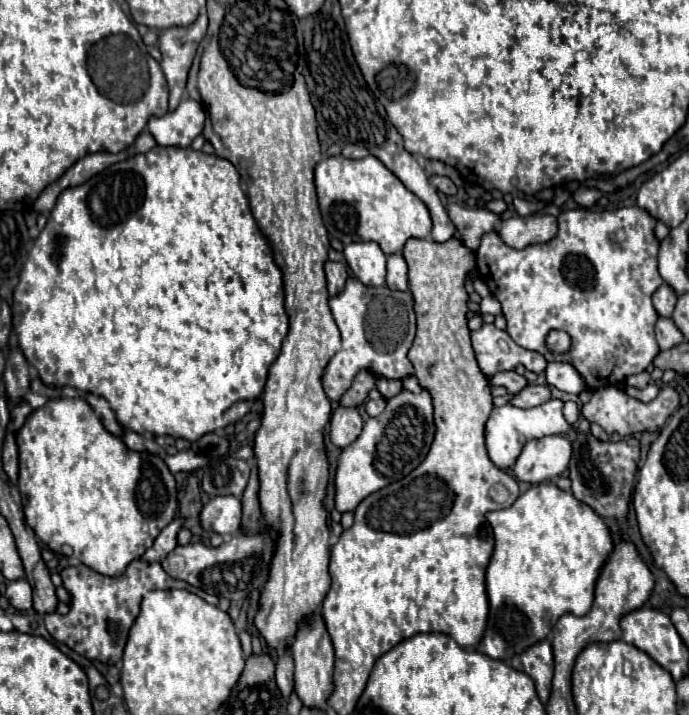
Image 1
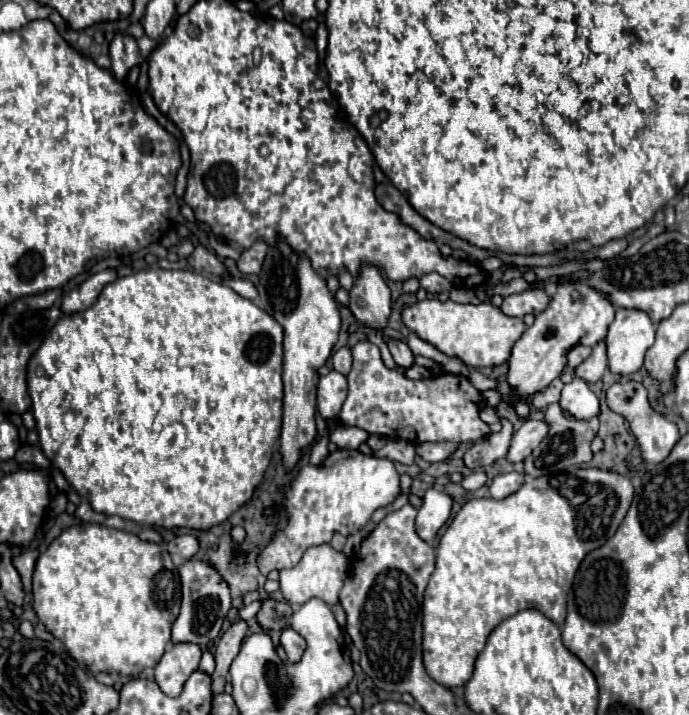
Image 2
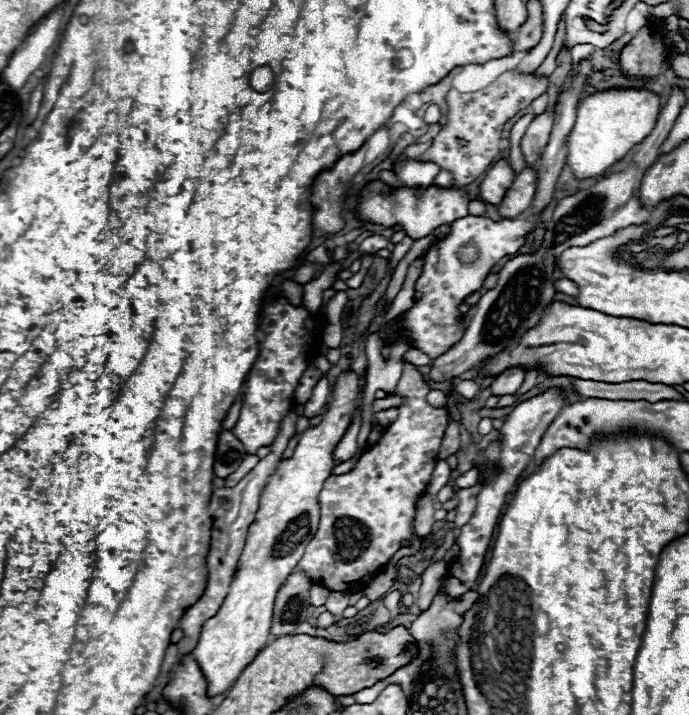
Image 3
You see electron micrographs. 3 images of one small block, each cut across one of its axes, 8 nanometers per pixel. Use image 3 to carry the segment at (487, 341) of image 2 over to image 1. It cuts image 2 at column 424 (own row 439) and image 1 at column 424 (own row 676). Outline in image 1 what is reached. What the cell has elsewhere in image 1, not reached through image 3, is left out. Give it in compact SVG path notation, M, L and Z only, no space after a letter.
M328 156L314 168L314 182L324 226L344 246L350 242L378 242L384 254L396 254L408 238L426 238L432 230L428 208L378 158L350 160Z

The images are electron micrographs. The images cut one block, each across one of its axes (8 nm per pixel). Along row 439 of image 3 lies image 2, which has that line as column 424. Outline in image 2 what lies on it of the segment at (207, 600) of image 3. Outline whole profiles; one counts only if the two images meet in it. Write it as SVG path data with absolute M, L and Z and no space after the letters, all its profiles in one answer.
M430 272L430 274L422 276L422 278L420 278L420 286L422 286L428 294L434 294L434 296L452 290L452 284L450 284L444 276L440 276L440 274L436 274L436 272Z

